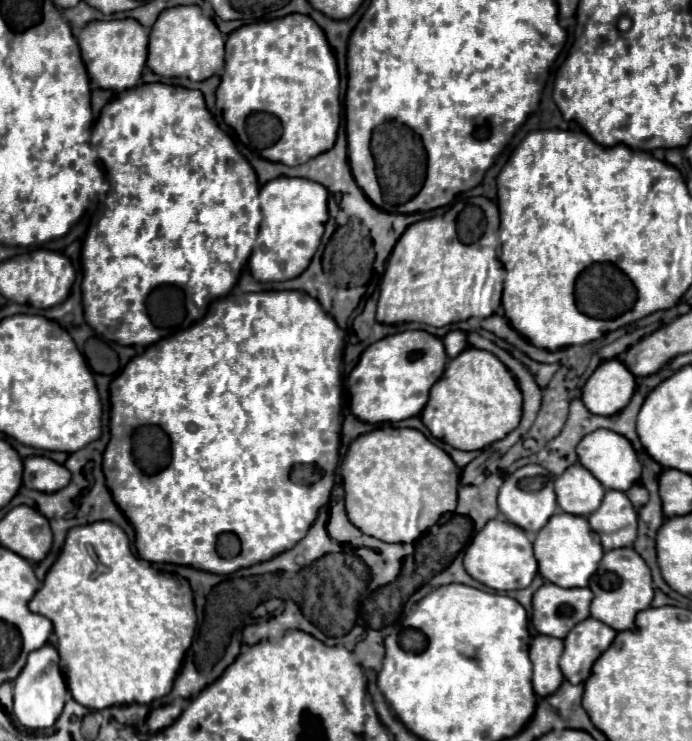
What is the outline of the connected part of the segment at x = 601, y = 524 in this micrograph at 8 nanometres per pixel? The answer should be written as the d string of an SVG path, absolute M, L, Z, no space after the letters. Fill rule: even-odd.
M608 490L600 508L588 516L592 530L600 536L602 548L628 548L636 540L636 510L624 492Z

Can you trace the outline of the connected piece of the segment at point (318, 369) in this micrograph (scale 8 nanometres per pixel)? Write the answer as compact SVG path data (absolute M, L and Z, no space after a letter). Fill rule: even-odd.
M284 290L284 292L240 294L240 297L230 294L226 298L214 300L206 318L198 320L192 328L152 344L140 356L132 358L126 364L126 368L110 384L110 402L112 402L110 434L112 438L104 452L102 468L104 468L106 484L112 492L114 502L120 506L120 510L126 514L126 518L136 530L136 550L144 560L156 562L156 564L162 562L162 564L192 566L196 570L204 570L204 572L222 576L222 572L236 572L240 568L248 568L252 564L266 562L294 548L294 544L304 538L304 534L316 520L320 506L324 506L330 498L330 492L334 486L334 470L340 460L338 449L343 421L341 413L343 374L340 366L344 347L344 331L338 328L332 316L328 316L322 310L318 300L314 300L306 292ZM296 464L304 464L304 482L312 482L316 476L320 480L312 484L292 482L290 472ZM236 536L242 542L242 550L238 556L236 556L238 552Z

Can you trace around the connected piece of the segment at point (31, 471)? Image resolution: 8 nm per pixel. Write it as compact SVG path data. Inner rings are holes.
M30 456L24 460L24 486L30 490L54 494L70 482L72 474L44 456Z

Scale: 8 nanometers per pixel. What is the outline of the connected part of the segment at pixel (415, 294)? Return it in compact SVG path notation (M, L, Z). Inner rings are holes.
M452 210L432 220L412 224L412 228L408 228L408 232L396 242L380 286L378 322L424 322L440 328L472 316L488 318L498 310L502 274L490 276L490 264L496 258L500 218L490 224L490 232L486 232L486 236L474 246L466 246L458 240L456 214L452 214ZM432 220L438 220L438 224Z

